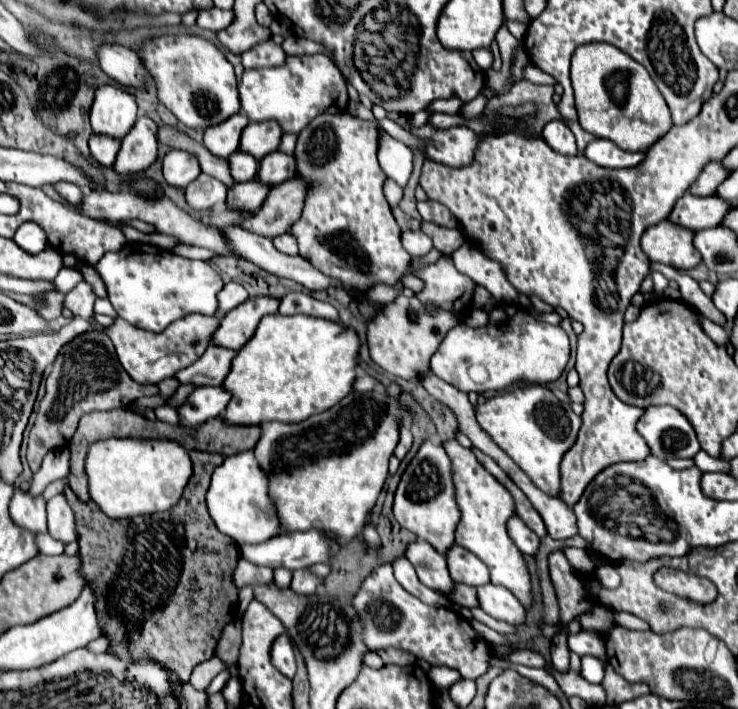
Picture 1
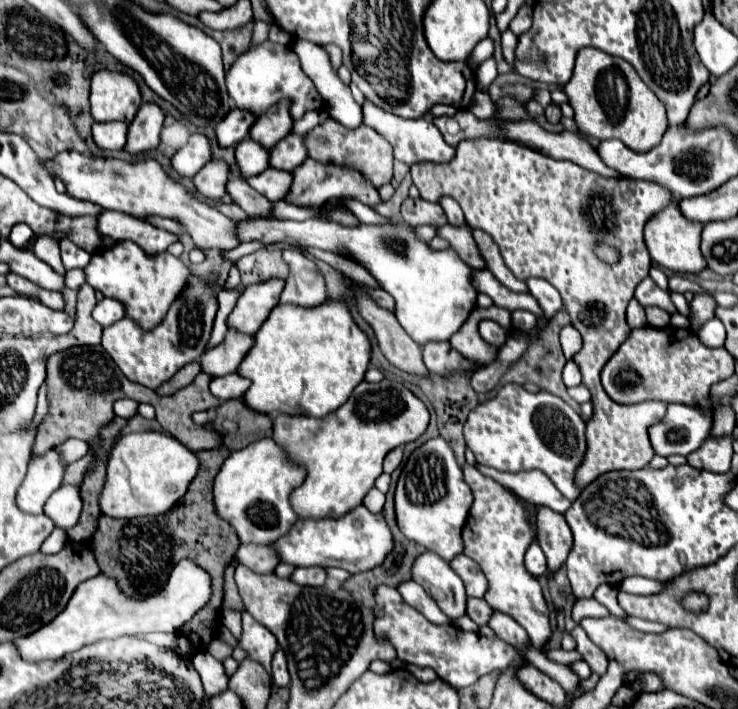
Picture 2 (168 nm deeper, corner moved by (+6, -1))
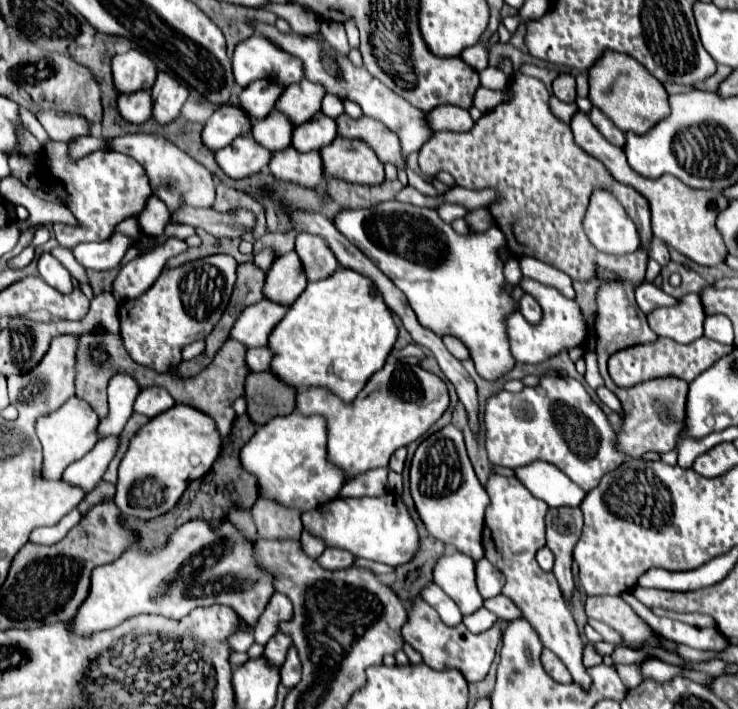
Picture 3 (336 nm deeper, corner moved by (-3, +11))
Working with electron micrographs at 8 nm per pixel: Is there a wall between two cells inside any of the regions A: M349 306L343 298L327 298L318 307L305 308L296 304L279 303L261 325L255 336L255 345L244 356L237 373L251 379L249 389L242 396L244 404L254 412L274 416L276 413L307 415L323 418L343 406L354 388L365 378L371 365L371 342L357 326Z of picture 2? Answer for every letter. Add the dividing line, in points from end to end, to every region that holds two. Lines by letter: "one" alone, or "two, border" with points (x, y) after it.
A: one

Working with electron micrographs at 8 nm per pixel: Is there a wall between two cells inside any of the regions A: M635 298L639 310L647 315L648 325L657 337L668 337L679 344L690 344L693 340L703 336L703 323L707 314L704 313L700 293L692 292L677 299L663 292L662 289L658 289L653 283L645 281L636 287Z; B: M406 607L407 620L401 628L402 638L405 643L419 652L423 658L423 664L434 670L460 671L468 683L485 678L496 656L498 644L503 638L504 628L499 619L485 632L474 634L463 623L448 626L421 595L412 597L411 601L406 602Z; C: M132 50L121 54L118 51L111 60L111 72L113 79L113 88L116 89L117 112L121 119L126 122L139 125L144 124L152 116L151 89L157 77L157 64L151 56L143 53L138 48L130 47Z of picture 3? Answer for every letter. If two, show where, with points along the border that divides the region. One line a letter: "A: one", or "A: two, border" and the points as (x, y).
A: two, border (679, 299), (675, 305), (656, 307), (647, 315)
B: one
C: two, border (150, 91), (138, 90), (130, 94), (118, 95)

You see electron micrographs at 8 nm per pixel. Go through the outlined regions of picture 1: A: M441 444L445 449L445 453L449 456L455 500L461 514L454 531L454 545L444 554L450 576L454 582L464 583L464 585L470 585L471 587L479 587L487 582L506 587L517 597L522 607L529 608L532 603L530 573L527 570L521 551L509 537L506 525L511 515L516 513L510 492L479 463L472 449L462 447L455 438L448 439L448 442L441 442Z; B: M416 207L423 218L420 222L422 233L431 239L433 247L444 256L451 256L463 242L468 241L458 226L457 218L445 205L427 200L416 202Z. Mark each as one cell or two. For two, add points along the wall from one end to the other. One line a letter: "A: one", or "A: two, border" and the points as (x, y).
A: two, border (454, 543), (457, 542), (470, 550), (487, 567), (490, 581)
B: two, border (422, 221), (434, 222), (447, 228), (458, 227)

